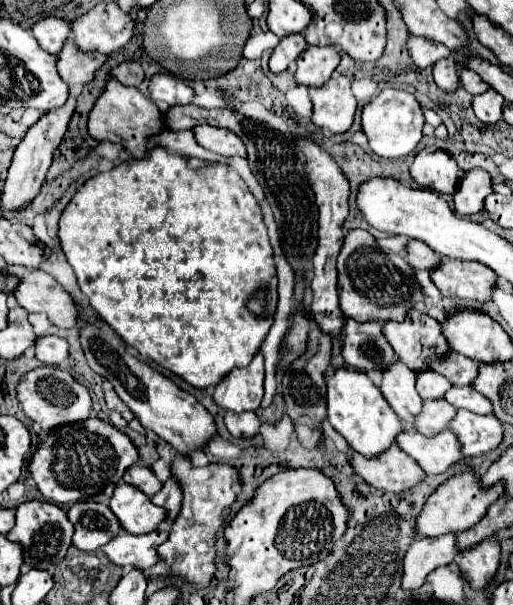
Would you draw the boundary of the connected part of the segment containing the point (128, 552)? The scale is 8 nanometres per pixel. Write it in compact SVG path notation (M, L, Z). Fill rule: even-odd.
M154 530L142 536L120 532L114 540L102 546L102 550L118 566L136 566L136 568L148 570L150 566L160 562L156 548L162 542L166 542L166 536L168 532L162 532L162 530Z

